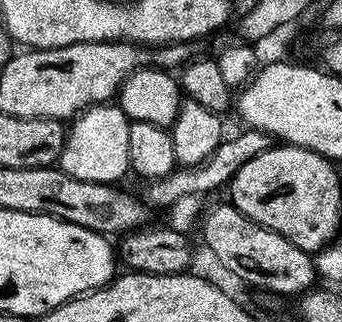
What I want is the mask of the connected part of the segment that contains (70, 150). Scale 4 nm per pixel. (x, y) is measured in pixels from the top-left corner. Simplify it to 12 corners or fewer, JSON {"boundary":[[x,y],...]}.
{"boundary":[[119,105],[75,116],[60,155],[78,181],[129,174],[130,120]]}

